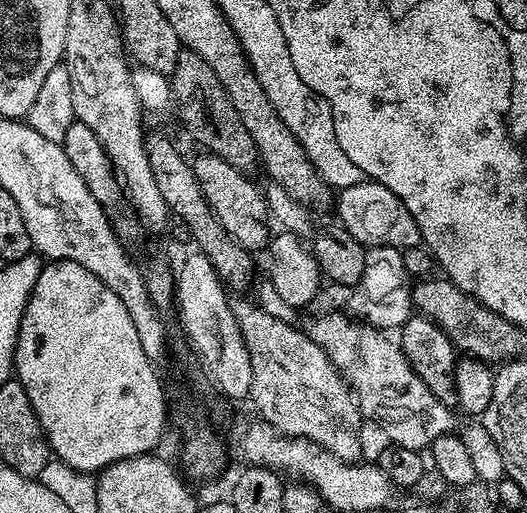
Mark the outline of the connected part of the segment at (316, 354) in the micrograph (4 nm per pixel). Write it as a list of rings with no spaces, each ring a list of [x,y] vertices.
[[[247,299],[232,300],[231,310],[235,313],[249,351],[253,369],[250,400],[255,401],[258,416],[289,437],[306,437],[308,441],[319,445],[324,452],[332,453],[337,459],[358,462],[359,452],[363,449],[362,443],[359,442],[361,414],[347,381],[328,359],[325,351],[311,340],[304,330],[302,333],[294,324],[287,324],[281,318],[267,314],[254,300],[243,300]]]

